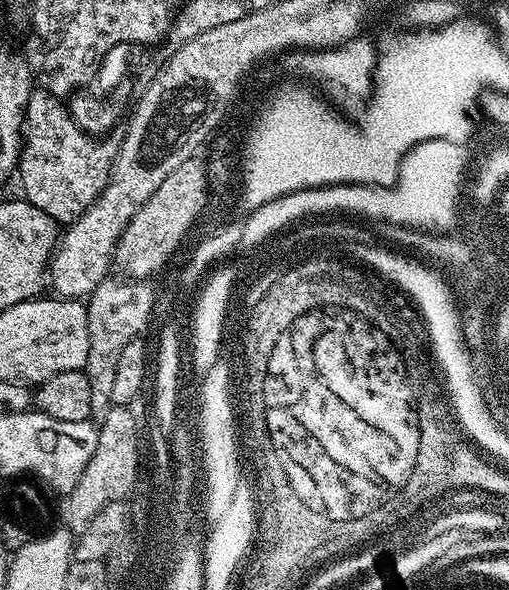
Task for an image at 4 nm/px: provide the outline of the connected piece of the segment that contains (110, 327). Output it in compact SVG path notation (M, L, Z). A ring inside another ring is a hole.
M108 276L86 299L87 323L89 324L89 356L85 373L89 380L93 408L91 418L101 420L113 405L113 379L117 373L117 362L121 360L121 352L125 352L125 344L136 338L156 313L157 291L147 280L120 280Z

